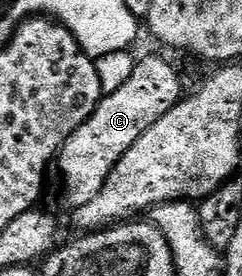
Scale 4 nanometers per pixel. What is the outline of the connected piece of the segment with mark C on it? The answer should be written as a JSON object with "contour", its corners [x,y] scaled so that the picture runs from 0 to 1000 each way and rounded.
{"contour":[[[603,207],[521,279],[492,322],[426,348],[388,413],[256,522],[231,572],[231,612],[256,623],[256,670],[318,721],[393,714],[430,678],[463,605],[479,605],[508,562],[661,431],[736,377],[760,348],[736,264],[669,207]]]}

